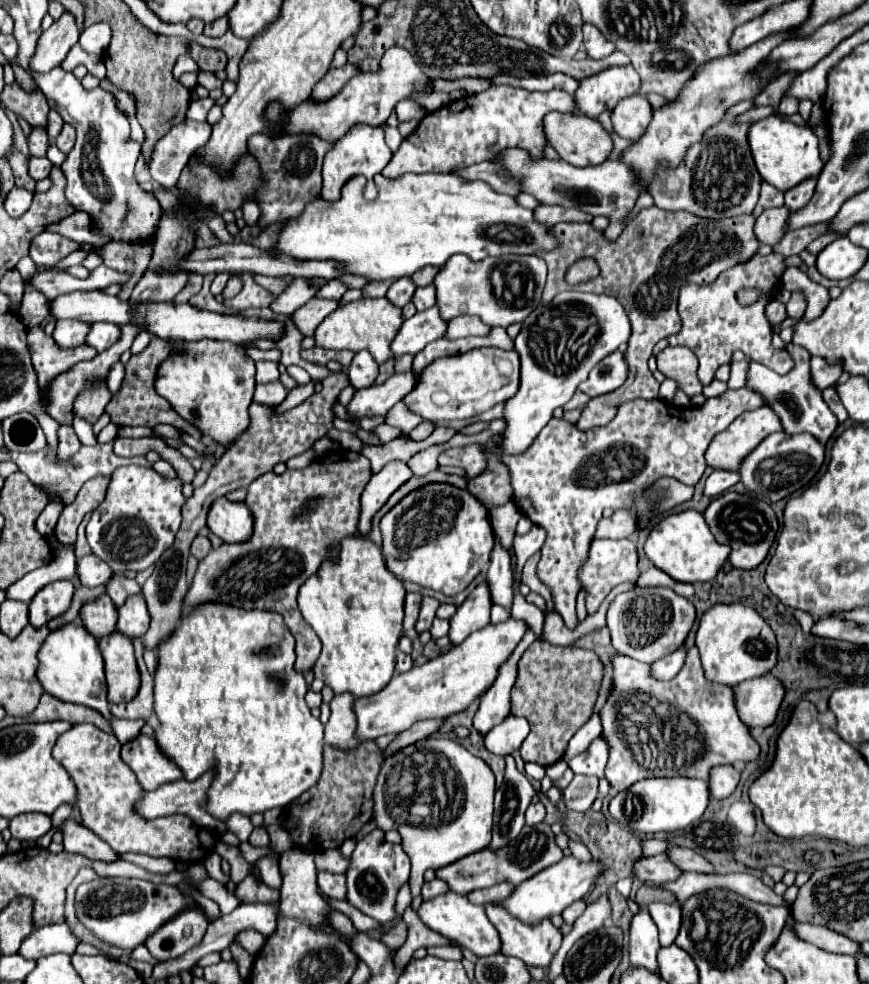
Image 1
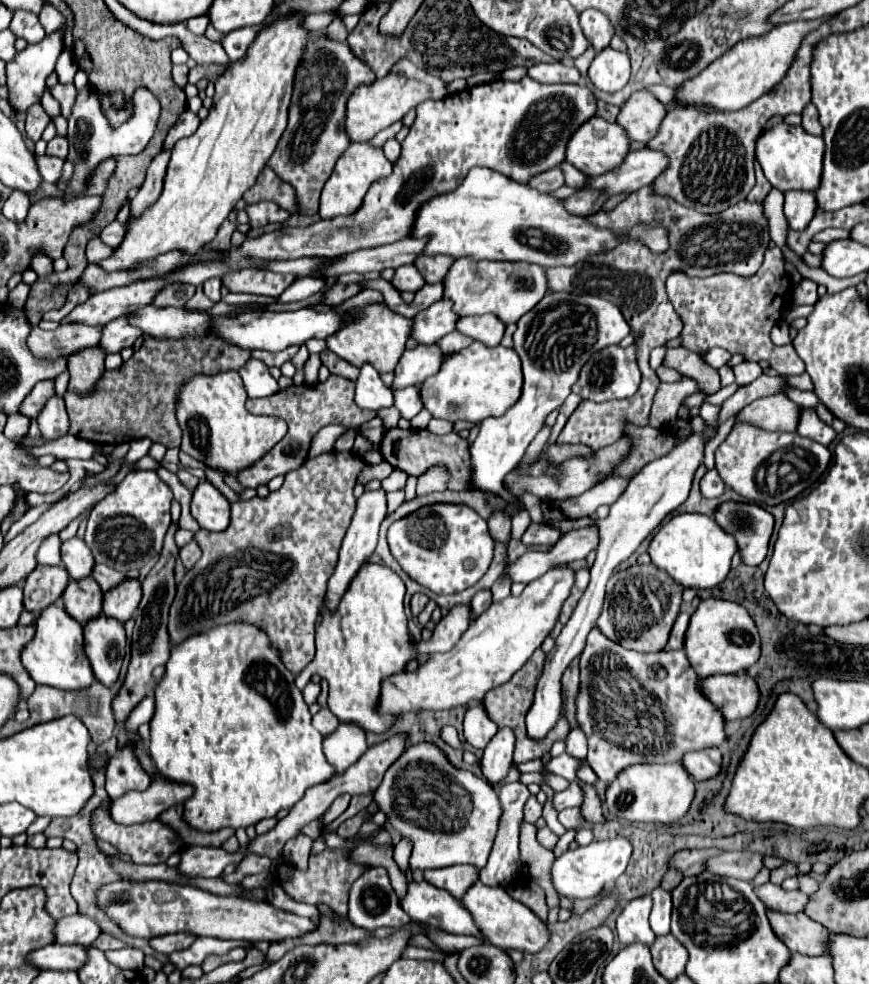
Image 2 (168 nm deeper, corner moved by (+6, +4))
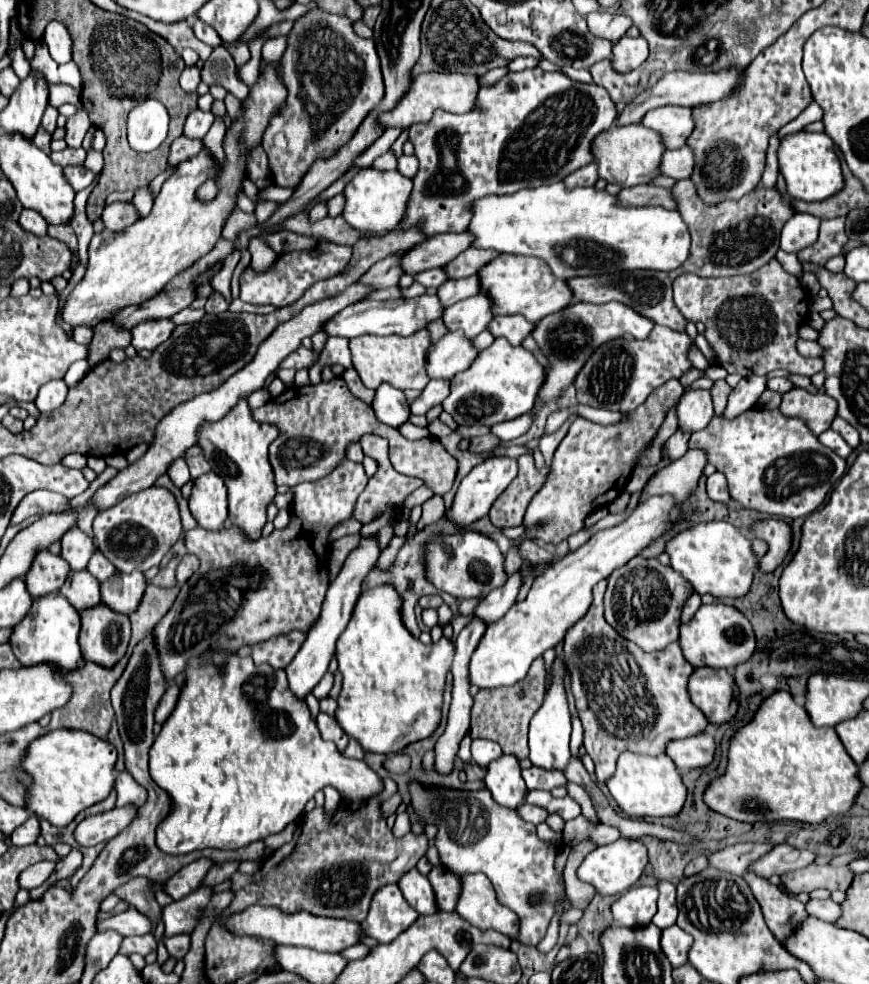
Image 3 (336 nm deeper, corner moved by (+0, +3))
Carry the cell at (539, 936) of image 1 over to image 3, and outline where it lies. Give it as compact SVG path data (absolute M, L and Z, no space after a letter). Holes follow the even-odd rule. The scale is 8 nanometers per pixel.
M465 875L455 909L473 927L499 931L509 939L519 935L519 917L497 901L497 893L485 875Z

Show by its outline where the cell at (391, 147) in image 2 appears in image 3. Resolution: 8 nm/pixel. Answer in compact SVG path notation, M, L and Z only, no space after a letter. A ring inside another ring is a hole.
M401 155L401 157L397 159L397 169L399 169L403 175L407 175L409 179L417 173L417 167L419 167L419 163L417 163L415 155Z

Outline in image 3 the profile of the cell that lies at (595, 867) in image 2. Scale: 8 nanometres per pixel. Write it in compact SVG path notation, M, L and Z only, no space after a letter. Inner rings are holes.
M617 839L615 843L601 845L593 849L577 869L577 877L595 887L599 895L617 895L629 889L641 875L643 867L647 865L647 849L637 839Z

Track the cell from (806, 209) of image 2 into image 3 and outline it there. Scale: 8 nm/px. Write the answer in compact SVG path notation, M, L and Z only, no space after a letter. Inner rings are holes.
M795 213L781 231L781 249L799 253L809 243L817 241L821 219L809 213Z

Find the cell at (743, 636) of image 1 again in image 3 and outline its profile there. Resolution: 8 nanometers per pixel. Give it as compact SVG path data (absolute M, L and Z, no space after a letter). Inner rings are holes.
M713 603L701 605L689 625L681 625L679 645L683 649L685 659L695 667L713 667L713 669L735 669L737 665L751 659L757 639L751 627L751 621L735 607Z

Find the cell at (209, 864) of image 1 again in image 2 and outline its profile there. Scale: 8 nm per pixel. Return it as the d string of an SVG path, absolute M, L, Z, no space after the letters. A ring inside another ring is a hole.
M157 774L151 786L143 792L127 792L111 802L109 816L113 822L131 826L155 820L163 810L183 804L191 796L189 784L169 782Z

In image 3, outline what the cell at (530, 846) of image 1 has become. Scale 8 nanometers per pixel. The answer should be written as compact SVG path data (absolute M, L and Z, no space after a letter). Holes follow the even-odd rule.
M435 865L429 873L429 881L433 883L433 891L437 895L437 907L441 911L455 911L457 899L461 895L461 875Z

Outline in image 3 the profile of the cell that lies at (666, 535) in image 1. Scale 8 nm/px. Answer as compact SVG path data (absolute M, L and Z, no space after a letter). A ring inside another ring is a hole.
M703 521L679 531L667 541L665 553L671 557L671 567L681 573L699 595L741 597L749 591L757 567L751 541L727 521Z

